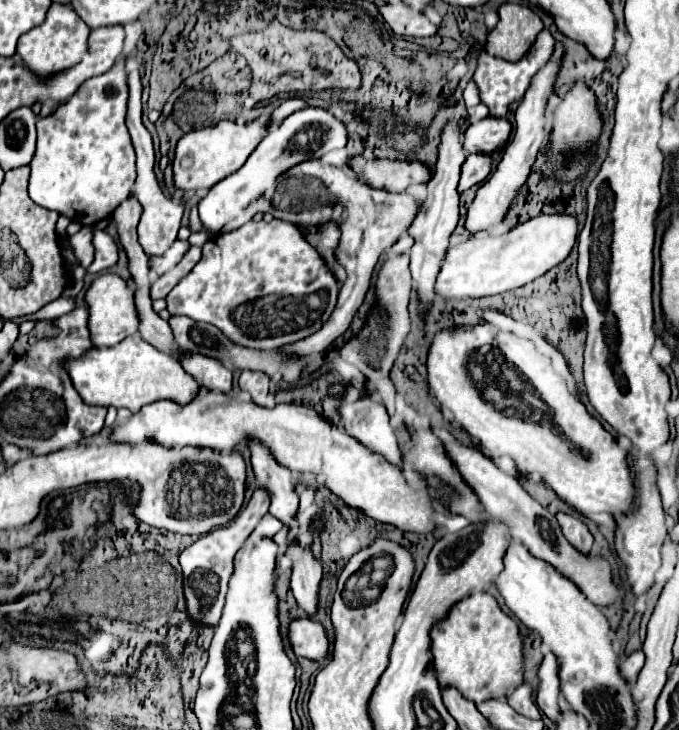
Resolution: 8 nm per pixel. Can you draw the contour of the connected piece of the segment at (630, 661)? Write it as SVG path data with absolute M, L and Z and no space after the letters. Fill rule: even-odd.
M638 650L638 652L630 654L626 658L626 662L622 664L622 668L620 668L622 670L622 676L626 678L626 682L634 684L636 678L638 678L638 674L640 674L640 670L642 670L642 666L644 666L644 652Z

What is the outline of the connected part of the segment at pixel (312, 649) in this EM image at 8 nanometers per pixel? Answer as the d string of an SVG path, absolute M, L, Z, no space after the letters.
M298 618L290 626L290 642L294 648L296 656L308 658L308 660L318 660L322 662L328 654L330 640L320 622L308 620L308 618Z

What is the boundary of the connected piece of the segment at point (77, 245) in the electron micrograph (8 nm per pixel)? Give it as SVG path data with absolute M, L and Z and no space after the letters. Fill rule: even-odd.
M82 226L78 234L74 234L70 238L72 250L76 254L76 260L88 268L94 260L94 244L92 244L92 226Z

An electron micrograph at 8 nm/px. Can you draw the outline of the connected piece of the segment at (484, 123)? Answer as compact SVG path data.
M482 118L468 126L466 130L466 150L478 154L492 154L508 144L512 126L504 118Z

